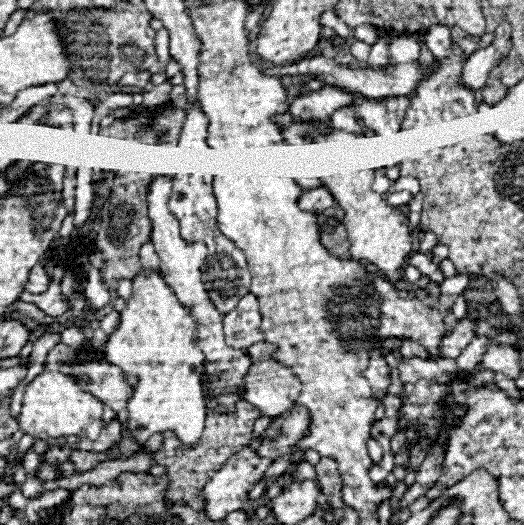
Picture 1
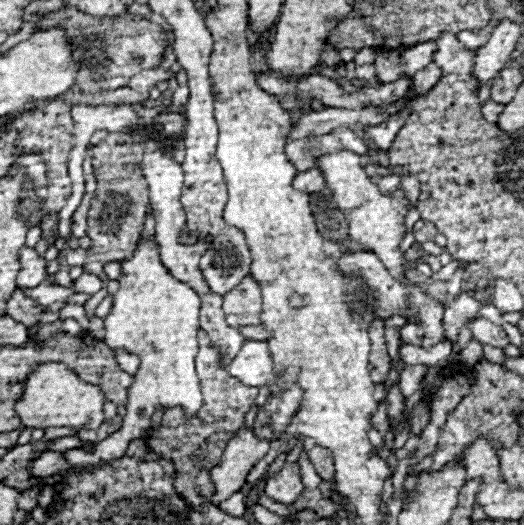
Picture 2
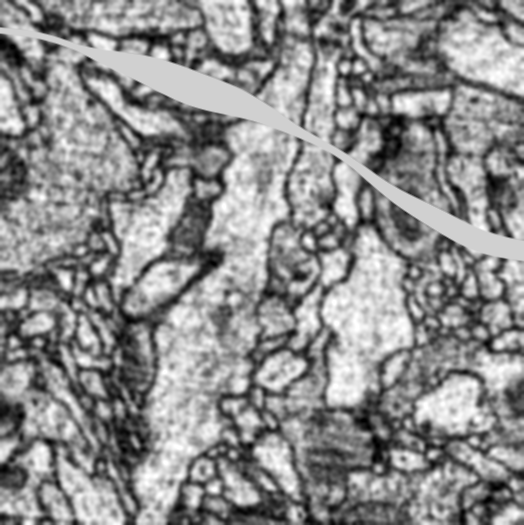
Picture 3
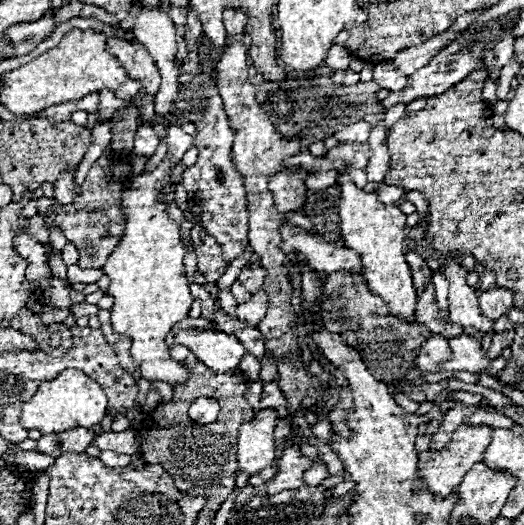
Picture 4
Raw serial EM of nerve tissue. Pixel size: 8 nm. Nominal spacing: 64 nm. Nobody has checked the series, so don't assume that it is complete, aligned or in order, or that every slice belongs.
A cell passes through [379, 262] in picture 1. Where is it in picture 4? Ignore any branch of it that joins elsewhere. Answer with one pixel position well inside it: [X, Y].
[377, 232]

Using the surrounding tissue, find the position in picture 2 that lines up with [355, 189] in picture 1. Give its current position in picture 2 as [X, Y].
[345, 170]

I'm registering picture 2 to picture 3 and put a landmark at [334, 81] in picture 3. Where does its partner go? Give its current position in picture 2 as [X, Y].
[191, 90]

